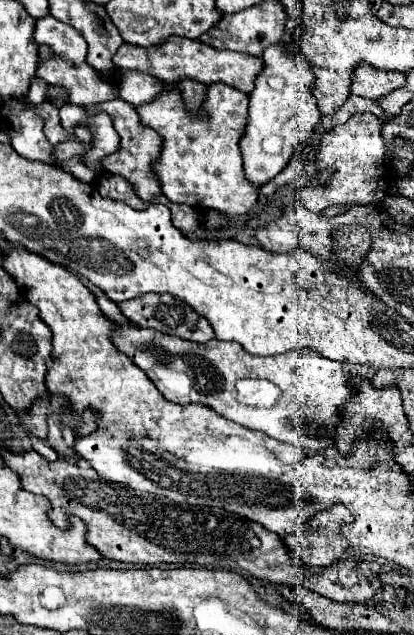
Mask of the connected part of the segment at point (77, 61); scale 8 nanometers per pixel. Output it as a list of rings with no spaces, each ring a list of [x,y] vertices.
[[[53,16],[41,18],[41,20],[35,22],[35,44],[37,46],[47,46],[53,52],[45,60],[39,58],[37,76],[43,78],[47,84],[55,84],[55,86],[67,88],[71,104],[87,106],[87,104],[97,104],[97,102],[107,102],[107,100],[117,98],[119,90],[85,62],[87,42],[85,42],[83,36],[79,36],[79,32],[75,28],[59,22],[59,20],[55,20]]]

